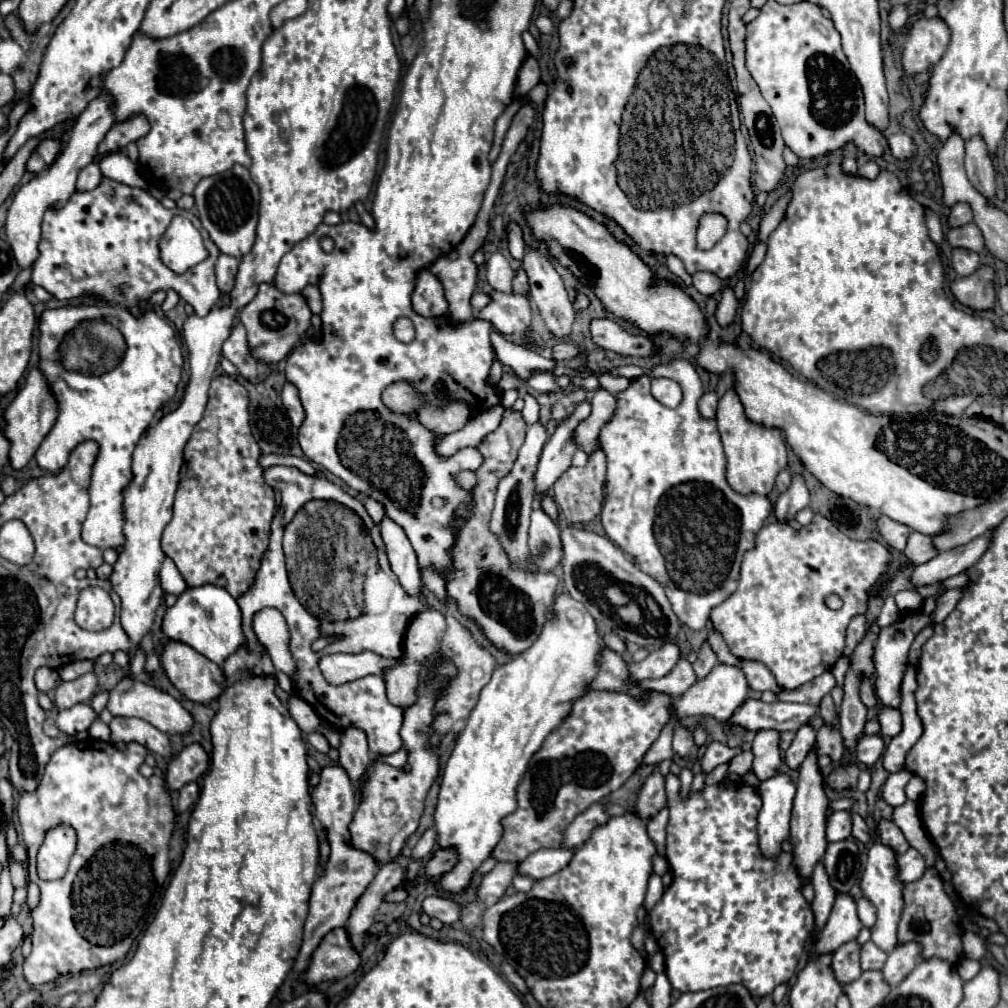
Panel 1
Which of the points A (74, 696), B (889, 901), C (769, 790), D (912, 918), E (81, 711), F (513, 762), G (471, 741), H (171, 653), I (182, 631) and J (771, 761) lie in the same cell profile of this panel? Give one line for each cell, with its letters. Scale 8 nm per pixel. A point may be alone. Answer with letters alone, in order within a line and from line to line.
A
B
C
D
E
F G
H
I
J

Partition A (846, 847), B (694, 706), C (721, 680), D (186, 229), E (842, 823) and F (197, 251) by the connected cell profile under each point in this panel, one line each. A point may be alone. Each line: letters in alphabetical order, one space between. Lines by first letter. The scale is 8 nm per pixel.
A
B C
D F
E

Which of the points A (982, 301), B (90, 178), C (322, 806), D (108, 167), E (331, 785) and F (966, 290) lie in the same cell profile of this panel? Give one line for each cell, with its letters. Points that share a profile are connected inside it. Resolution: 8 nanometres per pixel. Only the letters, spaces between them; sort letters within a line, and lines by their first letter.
A F
B
C E
D

